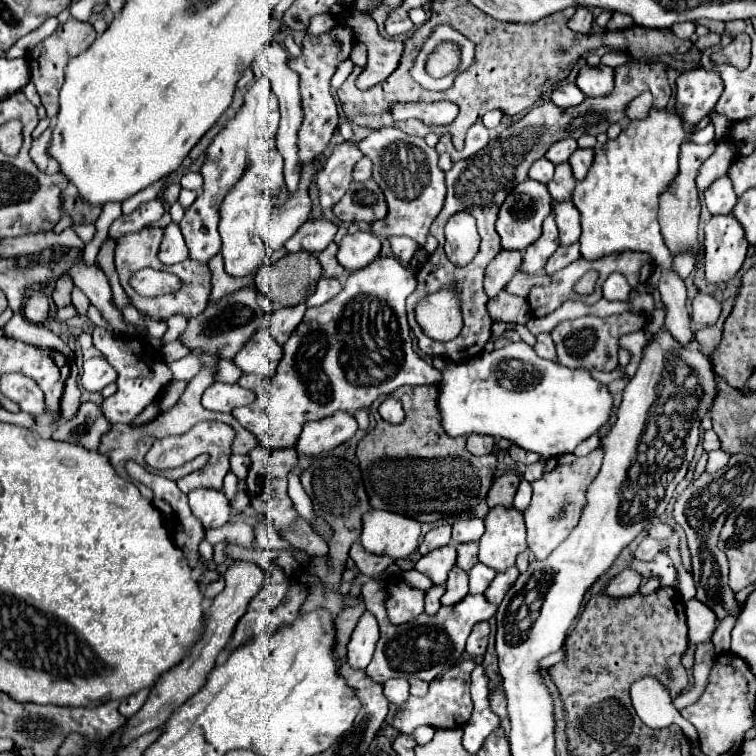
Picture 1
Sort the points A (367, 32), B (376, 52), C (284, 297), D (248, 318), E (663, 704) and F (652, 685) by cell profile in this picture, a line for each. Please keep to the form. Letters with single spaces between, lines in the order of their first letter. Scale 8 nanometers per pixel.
A B
C
D
E F

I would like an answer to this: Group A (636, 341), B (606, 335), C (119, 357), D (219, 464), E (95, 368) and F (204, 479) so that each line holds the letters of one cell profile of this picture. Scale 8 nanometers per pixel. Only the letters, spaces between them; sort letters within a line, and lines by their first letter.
A
B
C
D F
E

